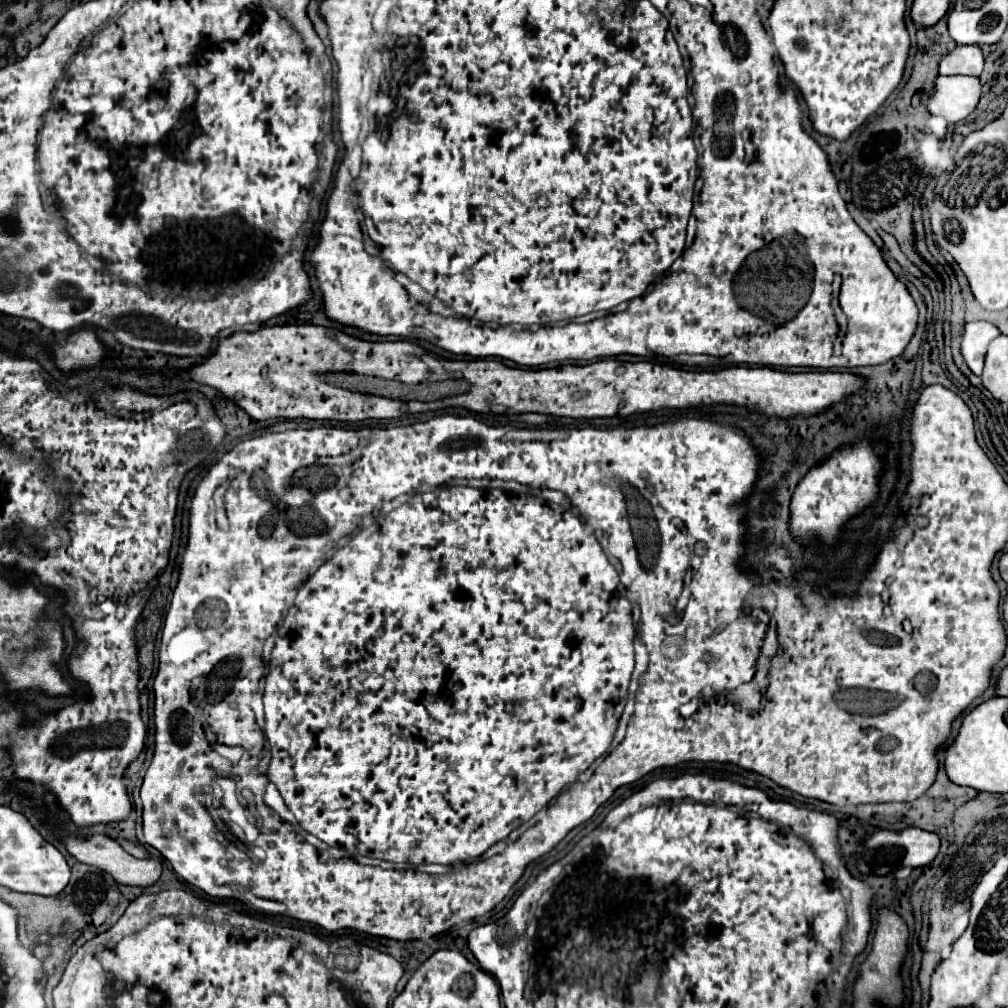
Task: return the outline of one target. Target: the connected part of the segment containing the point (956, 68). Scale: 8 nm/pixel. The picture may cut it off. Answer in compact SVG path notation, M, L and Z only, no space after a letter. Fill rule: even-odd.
M957 46L939 62L939 74L979 76L983 70L983 52L979 46Z

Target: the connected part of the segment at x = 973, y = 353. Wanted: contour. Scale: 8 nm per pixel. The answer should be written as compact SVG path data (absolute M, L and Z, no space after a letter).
M967 322L963 328L961 341L961 356L965 358L967 366L973 374L981 376L983 370L983 358L987 352L987 346L991 340L995 340L1001 332L997 326L991 326L989 322Z

